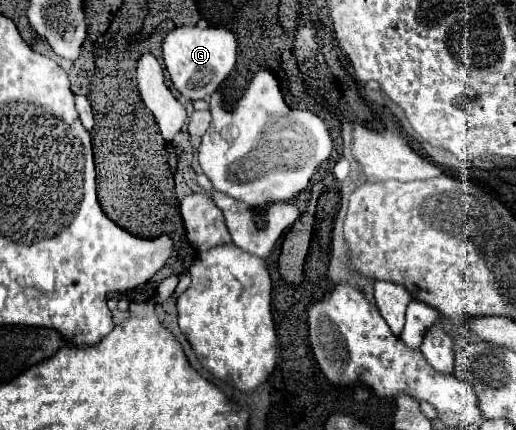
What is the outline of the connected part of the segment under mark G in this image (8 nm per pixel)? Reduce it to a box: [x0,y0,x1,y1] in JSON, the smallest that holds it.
[163,26,237,100]

